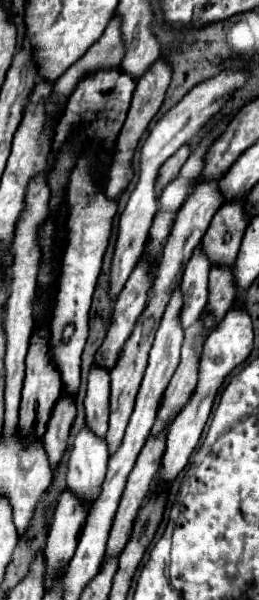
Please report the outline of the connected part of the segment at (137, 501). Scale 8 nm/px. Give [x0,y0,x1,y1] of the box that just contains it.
[106,431,166,557]

